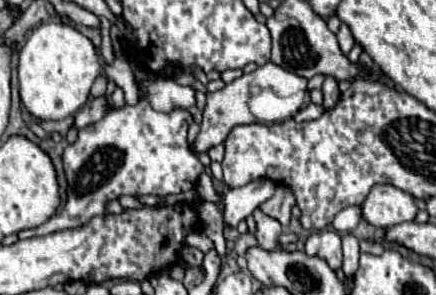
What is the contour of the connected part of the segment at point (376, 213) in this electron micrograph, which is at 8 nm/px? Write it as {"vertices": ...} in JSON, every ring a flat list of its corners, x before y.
{"vertices":[[375,186,363,202,363,218,379,228,391,228,395,224,415,220,419,208,411,194,395,186]]}

